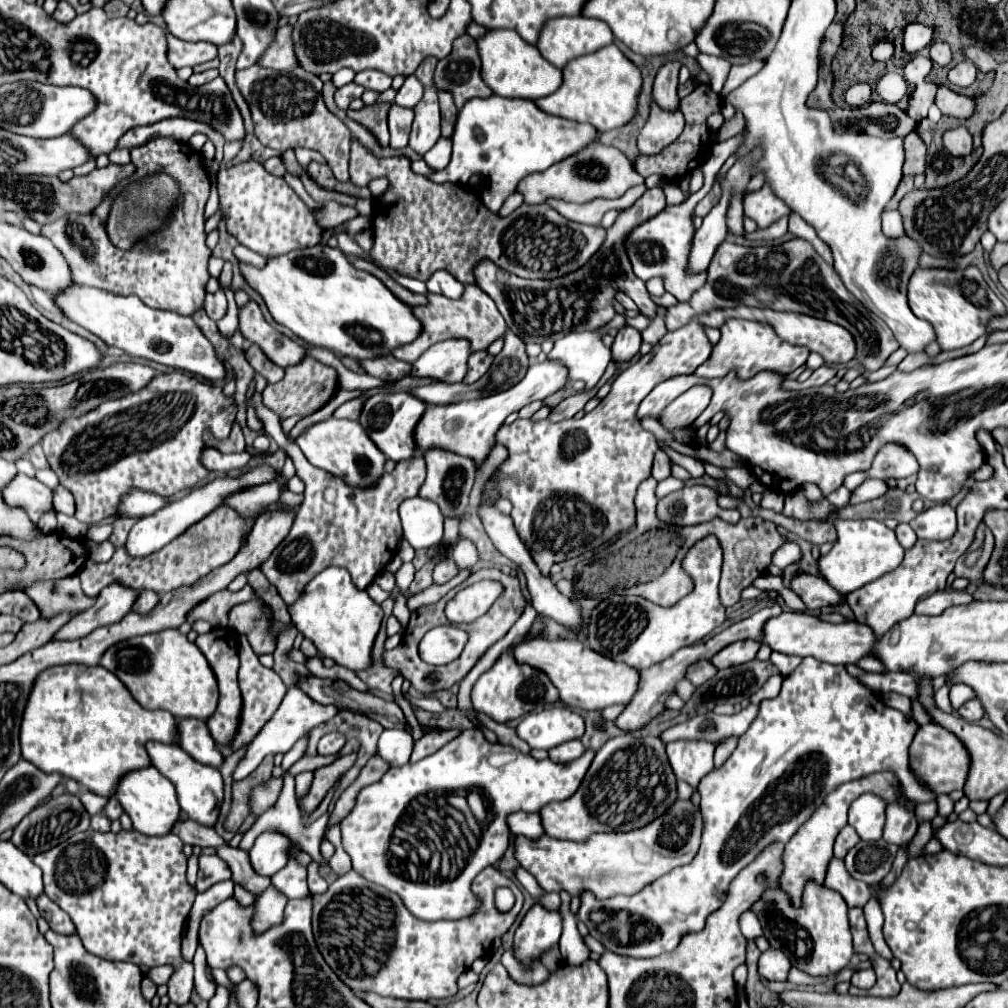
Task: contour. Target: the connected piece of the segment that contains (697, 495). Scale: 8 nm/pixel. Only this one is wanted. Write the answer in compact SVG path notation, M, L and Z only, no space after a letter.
M705 485L685 487L663 497L657 505L657 517L677 527L705 523L715 517L721 517L727 523L737 523L741 519L737 509L733 511L721 509L715 501L715 491Z

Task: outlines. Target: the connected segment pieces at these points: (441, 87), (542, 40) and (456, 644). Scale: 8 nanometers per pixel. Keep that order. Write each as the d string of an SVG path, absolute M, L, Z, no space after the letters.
M461 35L453 41L453 51L437 63L433 83L437 91L449 91L457 109L473 97L489 97L493 91L479 77L481 61L477 59L475 39Z
M553 17L549 19L537 39L537 49L541 53L541 57L545 57L551 65L555 67L565 67L565 63L569 63L571 59L579 57L579 55L587 55L587 53L595 53L597 49L611 45L613 43L613 33L609 31L609 27L605 23L601 23L599 19L589 19L589 17Z
M439 625L431 629L419 645L419 655L429 665L447 665L459 657L469 633L457 625Z

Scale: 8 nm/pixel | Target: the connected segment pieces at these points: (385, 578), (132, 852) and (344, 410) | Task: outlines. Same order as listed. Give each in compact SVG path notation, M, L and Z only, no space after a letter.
M383 571L381 575L377 575L375 577L375 583L383 589L383 591L387 591L387 593L391 593L397 585L395 585L395 575L393 573L389 573L389 571Z
M85 831L85 833L77 833L73 835L71 839L59 843L57 847L45 851L45 853L39 853L33 857L33 863L37 867L41 867L43 871L43 893L55 901L73 921L75 929L77 929L77 935L81 937L83 945L87 951L91 951L93 955L99 955L103 959L109 959L109 961L129 961L129 963L135 963L135 965L173 965L177 967L177 975L173 975L169 979L169 997L173 1003L177 1005L185 1005L191 997L191 991L193 991L193 963L187 963L183 961L181 957L181 937L183 937L183 929L185 929L185 921L189 917L189 911L191 911L191 905L193 905L193 899L195 899L195 889L189 887L187 879L185 879L185 871L187 871L187 859L183 855L183 843L181 839L177 839L177 835L161 835L161 837L149 837L149 835L141 835L139 831L121 831L121 833L95 833L95 831Z
M359 399L359 403L343 403L341 407L337 407L333 411L333 417L337 417L337 419L359 419L361 403L363 403L363 399Z

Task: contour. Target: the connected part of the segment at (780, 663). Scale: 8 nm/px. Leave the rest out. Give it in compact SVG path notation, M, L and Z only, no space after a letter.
M771 653L769 661L781 671L781 675L789 675L799 663L801 663L801 657L795 657L795 655L783 655L783 653Z

